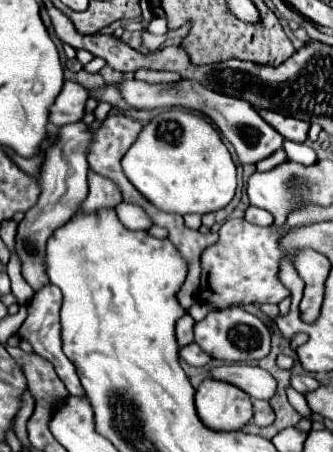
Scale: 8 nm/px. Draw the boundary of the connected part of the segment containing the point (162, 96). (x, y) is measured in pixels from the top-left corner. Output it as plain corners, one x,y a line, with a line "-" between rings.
129,79
129,81
123,81
123,83
121,83
121,93
123,93
125,101
127,101
131,107
135,107
135,109
185,107
185,109
201,111
201,113
203,113
205,117
209,117
209,119
219,127
219,131
229,139
229,143
235,147
237,157
239,157
239,161
241,161
243,165
245,165
245,163
253,163
253,165
255,165
257,161
273,155
273,153
275,153
277,149
281,149
281,145
283,145
283,137
281,137
273,127
269,127
247,101
241,101
241,99
235,99
235,97
227,97
227,95
209,91
207,87
203,87
203,85
197,83
197,81
183,79
181,83
169,85
167,89
163,89
163,85
149,85
149,83
143,83
143,81

